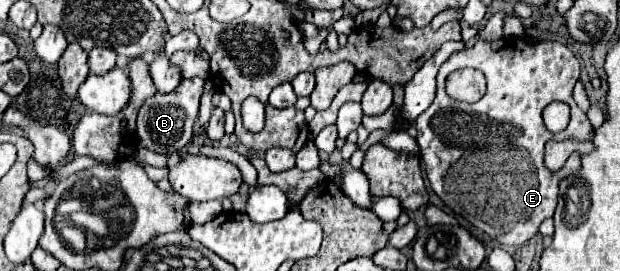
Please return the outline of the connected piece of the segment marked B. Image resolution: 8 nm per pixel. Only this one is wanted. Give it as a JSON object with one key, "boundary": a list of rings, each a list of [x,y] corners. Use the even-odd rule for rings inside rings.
{"boundary":[[[190,78],[190,80],[182,80],[180,86],[170,94],[156,92],[154,96],[146,98],[144,104],[140,106],[138,118],[136,118],[138,142],[142,142],[142,146],[146,146],[158,154],[174,154],[180,148],[184,148],[192,138],[194,122],[198,118],[202,90],[204,90],[204,80]]]}

